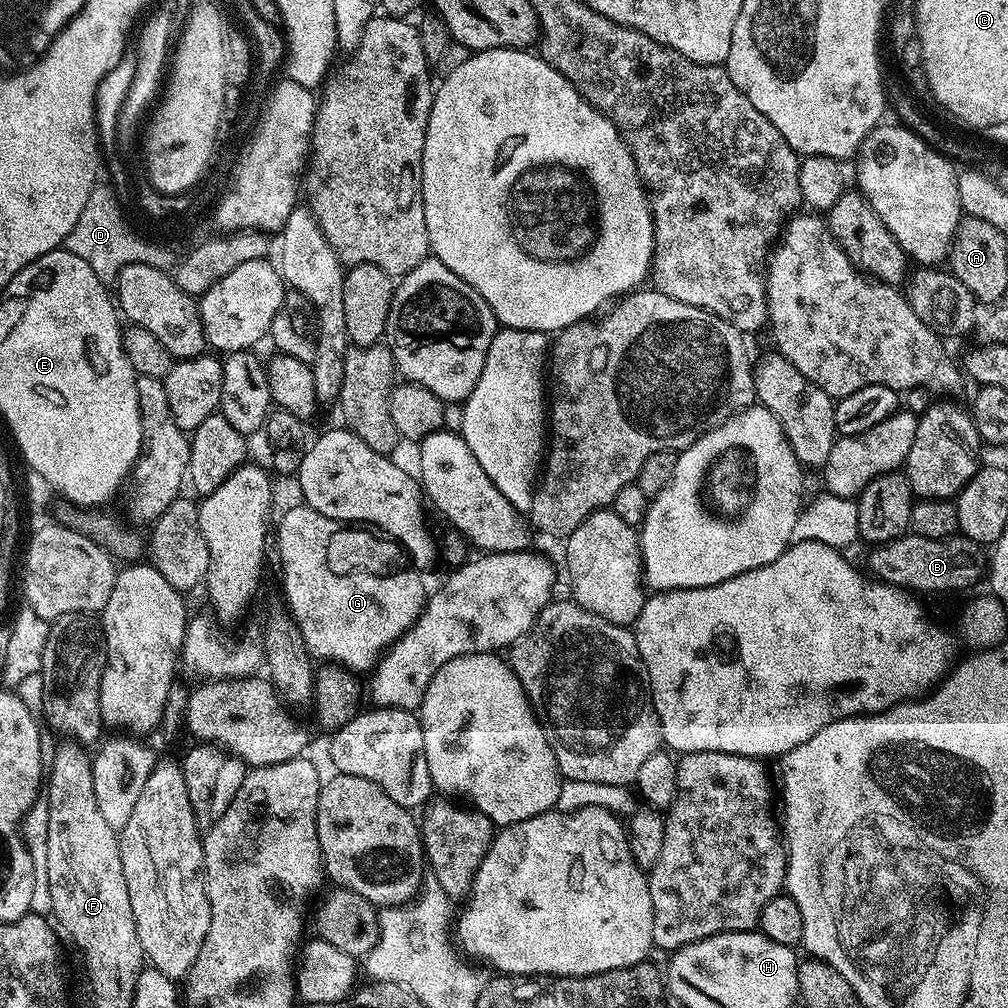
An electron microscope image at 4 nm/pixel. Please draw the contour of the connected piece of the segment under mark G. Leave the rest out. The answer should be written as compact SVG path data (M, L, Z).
M307 506L299 507L286 509L280 520L280 529L277 532L275 529L274 532L274 540L276 536L277 542L280 543L280 560L284 563L282 592L296 592L296 596L286 601L287 607L292 608L291 613L300 627L300 633L317 657L329 656L332 659L329 661L339 662L353 673L367 673L375 669L382 653L391 648L424 611L425 581L422 576L399 576L393 577L393 580L336 580L335 576L328 576L324 584L316 584L316 588L304 588L304 580L300 580L300 576L304 576L304 568L316 568L312 576L320 576L320 540L316 540L316 536L323 536L326 517Z

